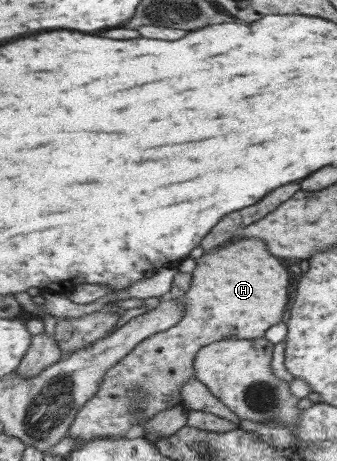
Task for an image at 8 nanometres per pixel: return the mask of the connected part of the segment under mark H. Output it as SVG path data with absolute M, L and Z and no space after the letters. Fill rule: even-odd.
M234 238L226 245L206 252L198 258L191 274L190 288L180 300L186 303L184 318L176 326L159 332L150 339L143 340L138 347L107 372L98 393L82 407L82 410L76 415L75 422L72 423L70 438L77 438L78 444L80 442L81 444L88 443L98 437L125 437L128 428L132 425L144 424L147 420L154 418L154 415L176 405L182 404L186 407L180 389L186 381L196 378L195 360L200 350L226 339L252 340L265 337L270 328L280 323L280 316L284 312L286 298L288 298L290 274L261 239L250 238L236 241ZM136 391L144 391L146 400L144 400L144 404L140 400L138 412L136 412L136 416L132 416L130 401L132 401L132 393Z

